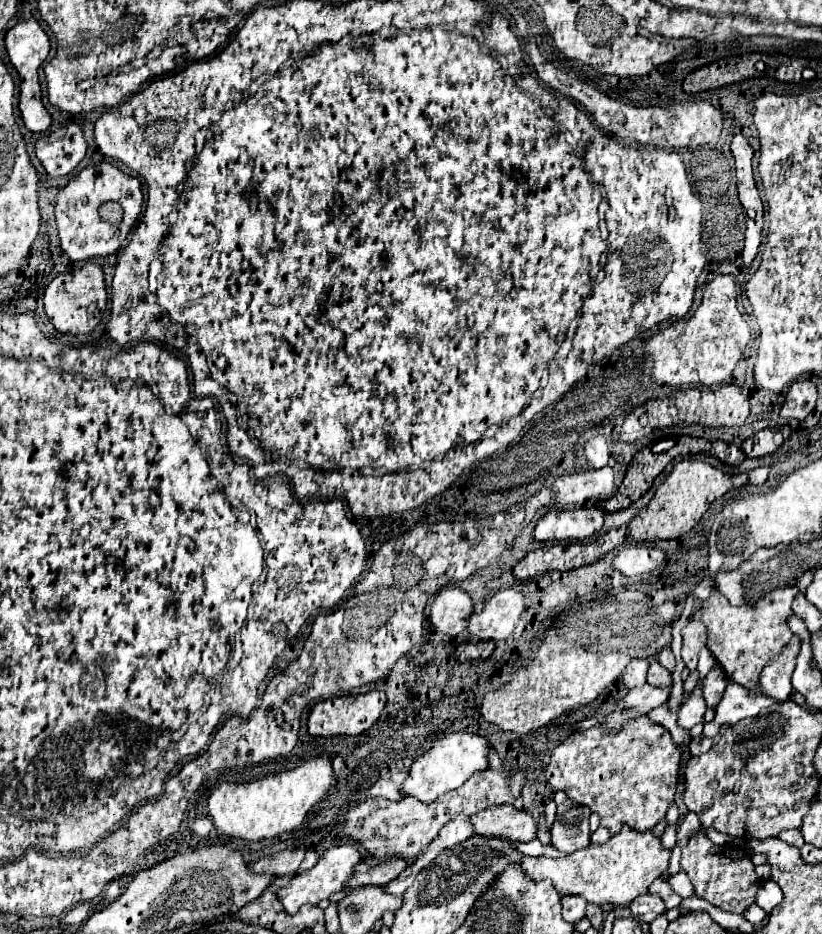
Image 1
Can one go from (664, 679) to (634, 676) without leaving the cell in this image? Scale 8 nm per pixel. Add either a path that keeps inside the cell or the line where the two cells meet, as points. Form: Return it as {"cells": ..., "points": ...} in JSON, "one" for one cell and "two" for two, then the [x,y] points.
{"cells":"two","points":[[646,682],[650,662]]}

